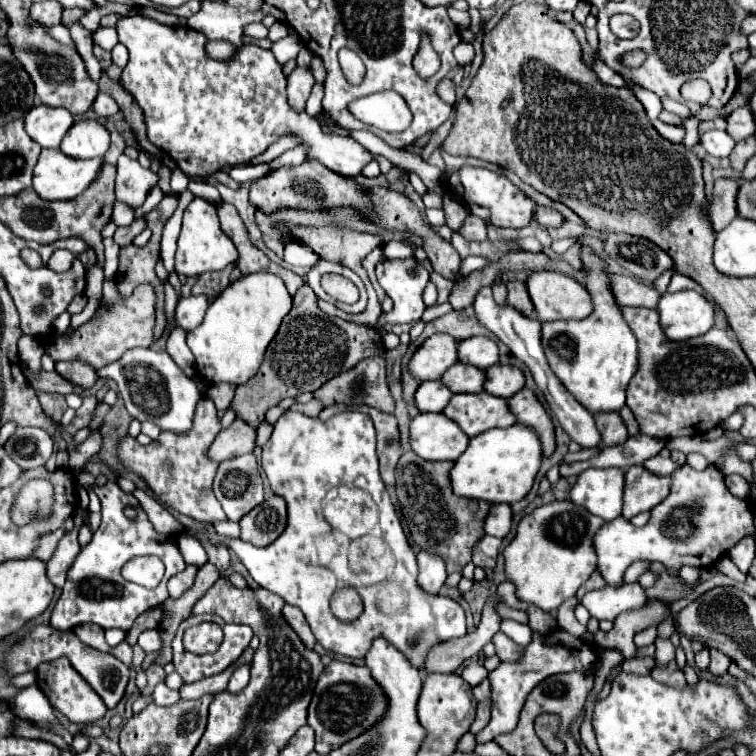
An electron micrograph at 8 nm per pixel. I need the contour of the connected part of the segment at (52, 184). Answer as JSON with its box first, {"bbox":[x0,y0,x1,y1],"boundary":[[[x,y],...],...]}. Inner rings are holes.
{"bbox":[32,148,104,200],"boundary":[[[46,148],[34,168],[32,186],[44,200],[72,200],[98,180],[104,156],[76,160],[58,148]]]}

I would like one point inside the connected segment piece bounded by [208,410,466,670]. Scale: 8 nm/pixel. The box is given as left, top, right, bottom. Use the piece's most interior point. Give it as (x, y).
(327, 472)

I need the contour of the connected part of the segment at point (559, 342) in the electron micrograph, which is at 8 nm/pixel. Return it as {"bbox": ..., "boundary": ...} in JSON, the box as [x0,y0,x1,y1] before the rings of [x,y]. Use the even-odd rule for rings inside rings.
{"bbox":[542,246,638,414],"boundary":[[[580,246],[580,272],[588,280],[596,310],[584,320],[556,320],[542,322],[542,346],[550,368],[568,386],[568,392],[584,404],[592,414],[618,412],[626,402],[626,386],[638,370],[638,344],[630,326],[626,324],[620,306],[612,294],[608,262],[590,246]]]}

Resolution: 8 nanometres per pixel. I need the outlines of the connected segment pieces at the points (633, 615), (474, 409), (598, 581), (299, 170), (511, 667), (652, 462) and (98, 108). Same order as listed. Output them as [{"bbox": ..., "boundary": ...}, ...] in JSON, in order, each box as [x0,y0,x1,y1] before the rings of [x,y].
[{"bbox":[592,600,668,660],"boundary":[[[648,600],[642,608],[622,612],[614,620],[614,628],[610,632],[598,630],[592,636],[592,640],[600,648],[618,648],[624,654],[624,658],[630,660],[630,658],[636,658],[638,654],[634,636],[648,626],[658,626],[666,616],[668,616],[668,610],[662,606],[662,602]]]},{"bbox":[444,392,516,438],"boundary":[[[488,392],[454,394],[444,414],[458,422],[470,438],[490,428],[508,428],[516,424],[516,416],[510,412],[508,400]]]},{"bbox":[576,570,606,599],"boundary":[[[595,570],[590,578],[578,589],[576,596],[578,599],[582,599],[586,592],[591,590],[600,589],[606,585],[603,577],[598,570]]]},{"bbox":[250,160,460,282],"boundary":[[[308,160],[302,166],[284,166],[284,168],[276,168],[272,172],[268,172],[266,176],[258,178],[252,182],[250,186],[250,202],[262,210],[266,216],[282,212],[286,208],[292,210],[302,210],[302,212],[316,212],[316,210],[334,210],[334,208],[354,208],[360,210],[368,220],[376,222],[382,228],[388,230],[400,230],[400,232],[410,232],[414,236],[420,236],[422,248],[428,254],[432,268],[444,276],[446,280],[456,282],[456,270],[460,268],[460,256],[458,252],[452,248],[450,242],[446,242],[444,238],[440,238],[436,234],[436,230],[426,224],[424,216],[420,214],[418,206],[408,200],[402,192],[390,190],[390,188],[362,188],[356,180],[340,176],[332,170],[328,170],[324,164],[320,164],[318,160]]]},{"bbox":[476,628,598,744],"boundary":[[[554,628],[550,634],[540,634],[534,630],[532,644],[524,648],[520,662],[500,662],[500,666],[488,674],[488,680],[492,684],[492,718],[488,726],[480,734],[476,734],[478,744],[494,740],[498,734],[514,730],[518,724],[520,710],[526,702],[526,696],[544,678],[552,674],[560,674],[560,672],[594,672],[596,660],[598,660],[598,654],[594,646],[590,648],[586,640],[572,636],[562,628]]]},{"bbox":[644,448,680,476],"boundary":[[[668,448],[660,450],[654,458],[646,460],[646,462],[644,462],[644,466],[646,466],[646,468],[650,468],[650,472],[656,472],[658,476],[668,476],[668,474],[672,474],[674,470],[678,470],[678,468],[680,468],[680,464],[676,464],[676,462],[672,460],[672,456],[670,456],[670,450],[668,450]]]},{"bbox":[94,94,118,118],"boundary":[[[98,94],[98,98],[94,100],[94,112],[98,114],[98,116],[104,116],[104,118],[108,118],[108,116],[112,116],[112,114],[116,114],[118,112],[118,104],[116,104],[116,100],[112,98],[112,96],[108,96],[108,94]]]}]

